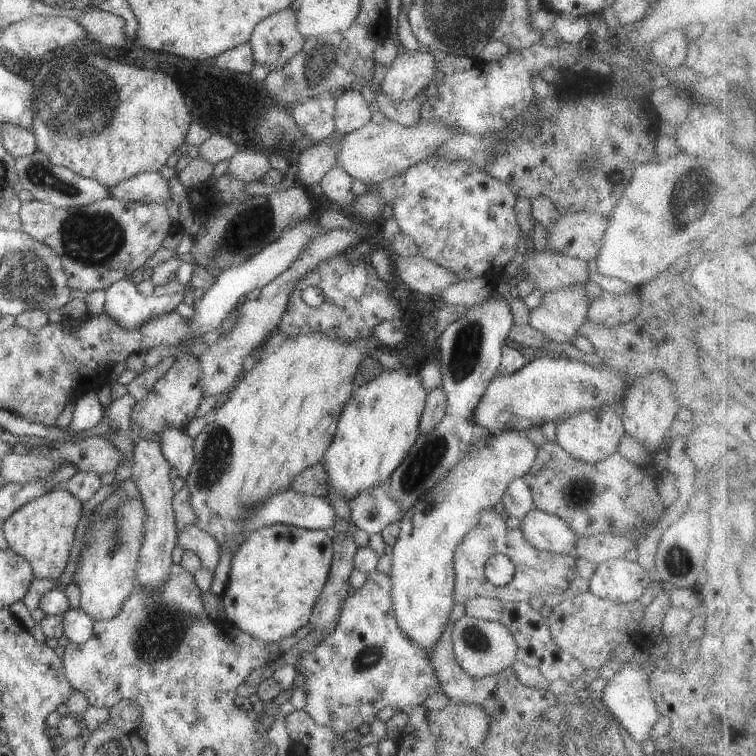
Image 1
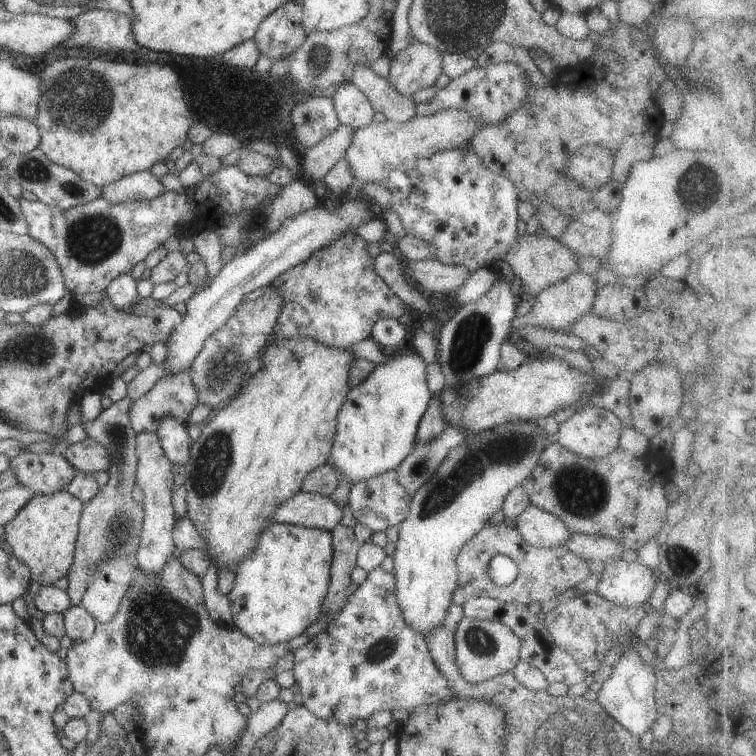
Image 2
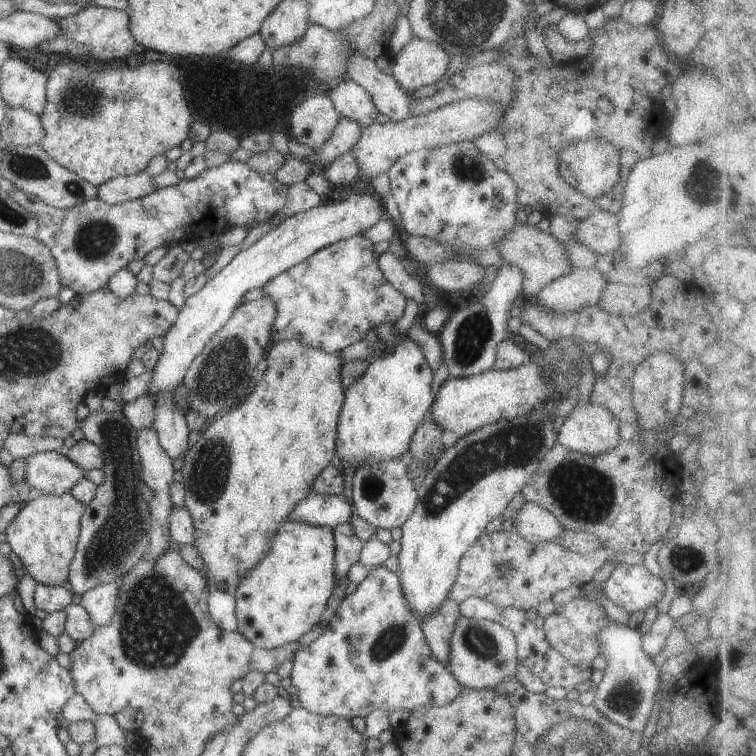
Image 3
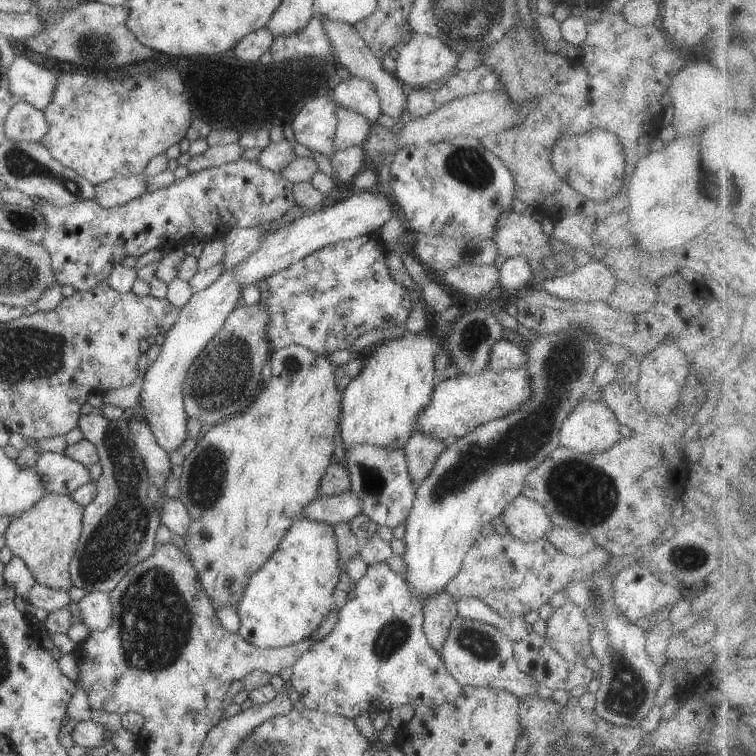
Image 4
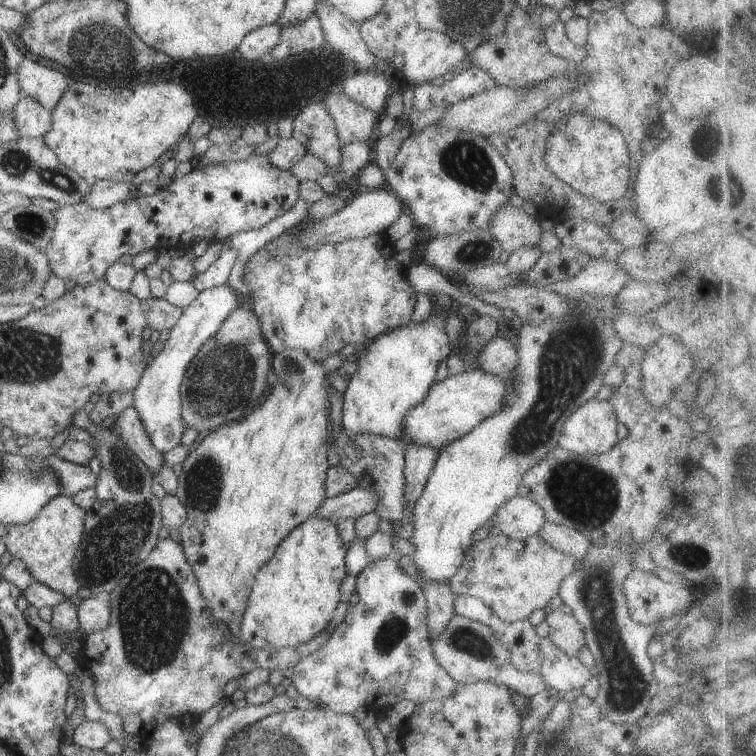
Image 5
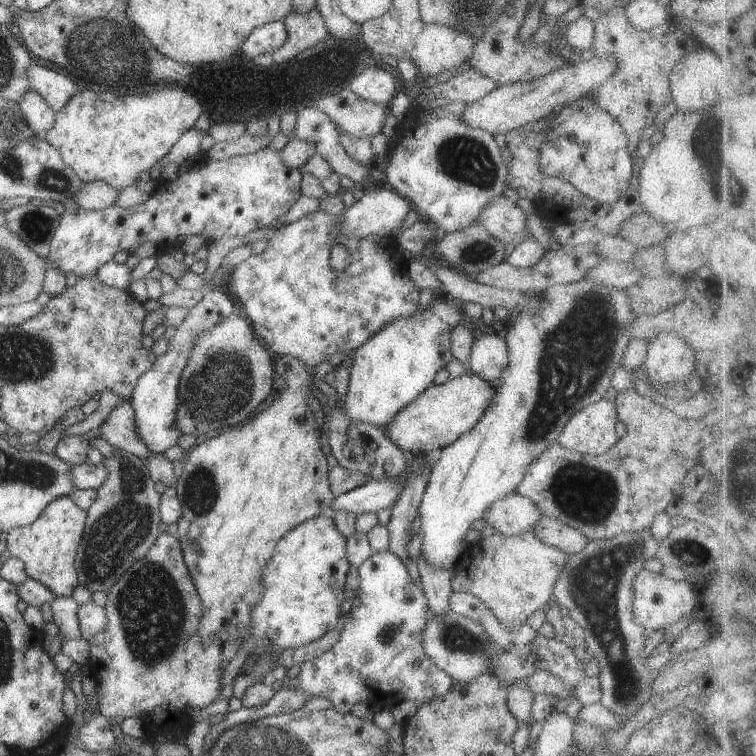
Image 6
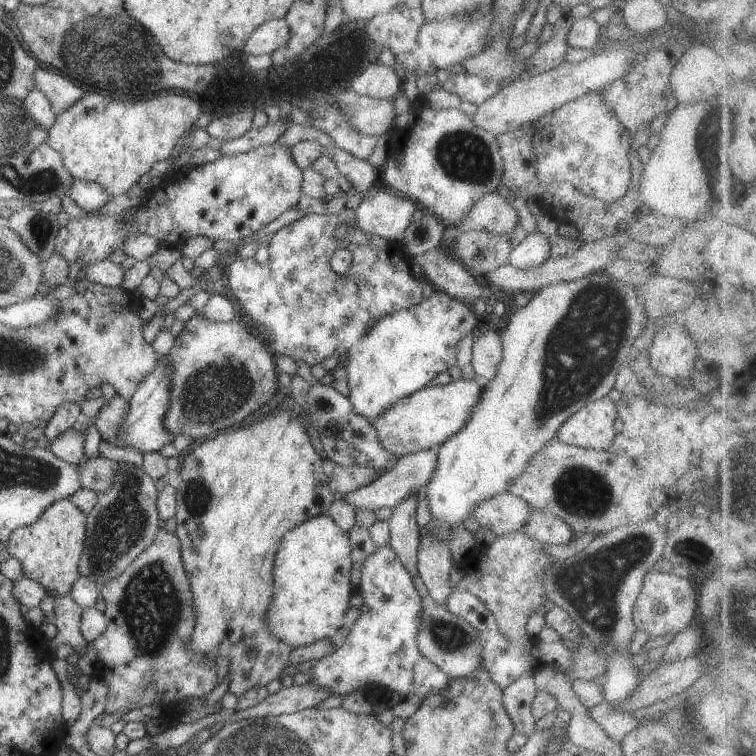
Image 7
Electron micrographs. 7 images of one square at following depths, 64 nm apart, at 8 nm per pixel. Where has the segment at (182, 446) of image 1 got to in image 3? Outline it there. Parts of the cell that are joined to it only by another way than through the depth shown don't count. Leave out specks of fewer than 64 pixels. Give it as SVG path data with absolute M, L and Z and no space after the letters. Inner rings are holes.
M355 193L342 202L332 204L324 201L321 206L287 217L248 250L238 252L228 266L222 268L199 292L185 300L185 306L178 311L175 324L163 339L164 349L153 370L154 377L148 392L157 396L157 412L152 429L158 434L161 448L170 459L185 457L191 432L185 420L186 414L175 408L173 389L182 384L192 360L200 355L208 340L228 323L235 309L242 304L243 296L249 291L263 288L270 280L307 260L327 245L358 234L363 235L383 218L384 212L382 199L377 194L370 196Z

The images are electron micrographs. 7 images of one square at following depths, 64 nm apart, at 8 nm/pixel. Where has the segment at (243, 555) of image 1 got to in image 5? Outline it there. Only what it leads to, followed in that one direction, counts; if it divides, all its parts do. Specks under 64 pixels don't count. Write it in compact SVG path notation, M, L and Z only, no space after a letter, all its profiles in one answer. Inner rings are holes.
M313 516L297 525L256 574L240 620L243 644L254 644L258 649L296 647L328 627L340 600L340 584L347 574L346 554L334 521Z

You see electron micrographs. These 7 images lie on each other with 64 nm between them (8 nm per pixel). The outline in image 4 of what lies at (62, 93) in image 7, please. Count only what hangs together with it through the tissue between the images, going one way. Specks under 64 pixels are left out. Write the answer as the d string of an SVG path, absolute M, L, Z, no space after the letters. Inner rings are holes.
M17 57L7 69L8 91L18 100L26 101L38 110L44 110L46 104L50 102L51 93L54 89L57 74L52 68L42 68L26 57Z

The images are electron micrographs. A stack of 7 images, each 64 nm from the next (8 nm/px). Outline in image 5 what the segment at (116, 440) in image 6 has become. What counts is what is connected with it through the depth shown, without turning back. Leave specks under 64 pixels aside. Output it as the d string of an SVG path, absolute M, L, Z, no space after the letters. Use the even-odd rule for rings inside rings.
M129 407L124 410L118 415L114 426L120 428L122 437L126 439L126 443L129 444L132 452L144 462L144 465L152 472L154 478L154 473L163 468L165 459L163 453L154 447L150 436L146 433L136 408Z

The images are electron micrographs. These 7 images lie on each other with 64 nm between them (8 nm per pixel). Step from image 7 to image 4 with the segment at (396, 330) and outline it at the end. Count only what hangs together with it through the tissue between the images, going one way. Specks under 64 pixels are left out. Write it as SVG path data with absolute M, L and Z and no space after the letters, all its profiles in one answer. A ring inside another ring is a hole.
M406 331L402 338L384 340L365 354L365 366L344 390L341 409L340 438L345 448L355 445L396 451L404 449L415 432L418 416L432 401L435 369L433 357L441 348L446 351L444 338Z

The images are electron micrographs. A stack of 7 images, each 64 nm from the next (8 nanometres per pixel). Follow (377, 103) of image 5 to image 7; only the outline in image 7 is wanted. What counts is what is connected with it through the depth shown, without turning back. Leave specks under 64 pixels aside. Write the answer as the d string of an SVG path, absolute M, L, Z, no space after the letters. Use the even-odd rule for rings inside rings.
M381 62L371 64L350 84L350 91L374 99L394 100L402 91L403 82L398 80L396 72Z

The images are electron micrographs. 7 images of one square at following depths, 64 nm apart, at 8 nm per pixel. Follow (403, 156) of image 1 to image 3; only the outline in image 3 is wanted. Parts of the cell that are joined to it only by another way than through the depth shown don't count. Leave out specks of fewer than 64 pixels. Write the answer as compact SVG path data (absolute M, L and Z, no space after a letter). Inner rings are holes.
M470 99L446 105L422 116L410 116L402 121L390 121L386 124L374 122L362 128L360 137L352 146L359 178L372 181L382 173L388 172L402 156L410 152L439 148L463 141L472 141L475 137L490 131L505 115L493 101Z

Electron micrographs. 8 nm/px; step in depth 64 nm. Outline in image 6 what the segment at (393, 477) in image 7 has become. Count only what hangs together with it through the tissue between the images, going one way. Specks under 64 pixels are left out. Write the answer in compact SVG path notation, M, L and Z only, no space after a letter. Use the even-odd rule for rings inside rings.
M406 468L396 481L388 481L387 479L369 481L363 486L335 497L329 508L335 513L345 511L354 516L363 513L378 513L383 509L392 508L405 486L407 472Z

